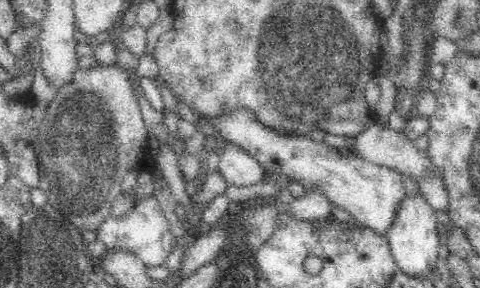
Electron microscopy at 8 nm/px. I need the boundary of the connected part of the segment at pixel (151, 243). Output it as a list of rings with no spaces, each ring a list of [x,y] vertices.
[[[154,195],[113,209],[96,231],[97,239],[105,245],[104,254],[112,250],[130,250],[146,267],[164,266],[167,257],[173,251],[173,236],[164,211]]]

